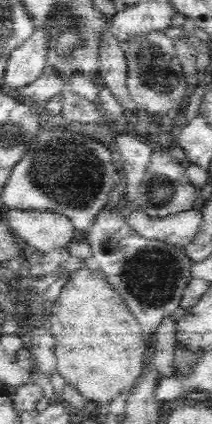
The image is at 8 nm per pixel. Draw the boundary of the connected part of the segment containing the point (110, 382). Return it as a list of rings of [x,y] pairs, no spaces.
[[[96,266],[76,269],[61,289],[54,312],[51,313],[51,335],[55,340],[56,369],[66,384],[76,387],[89,405],[99,408],[109,404],[119,393],[127,391],[137,381],[144,361],[144,337],[137,319],[131,315],[123,299]]]

